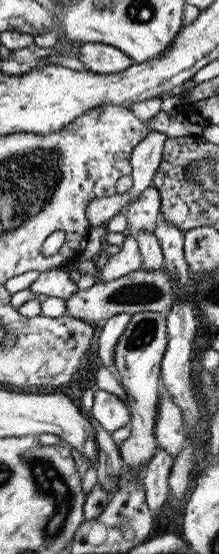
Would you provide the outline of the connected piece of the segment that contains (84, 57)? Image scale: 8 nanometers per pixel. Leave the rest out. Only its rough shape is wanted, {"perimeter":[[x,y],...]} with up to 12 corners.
{"perimeter":[[101,43],[80,44],[79,62],[90,73],[113,75],[133,65]]}

